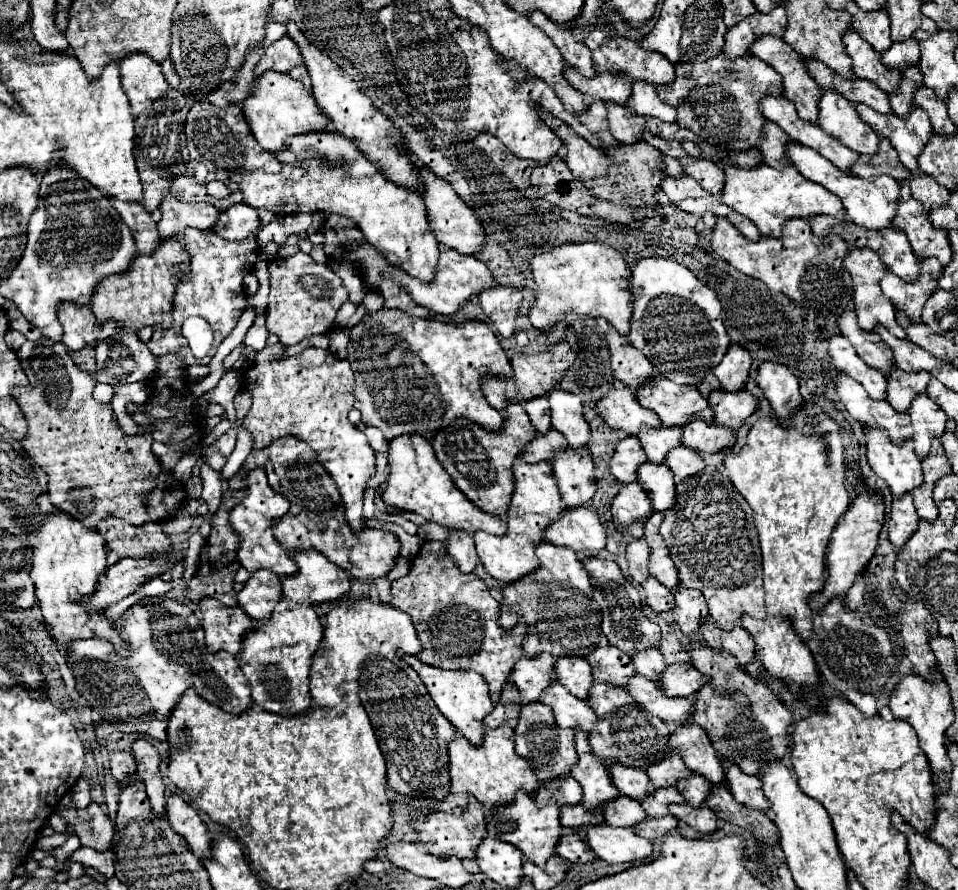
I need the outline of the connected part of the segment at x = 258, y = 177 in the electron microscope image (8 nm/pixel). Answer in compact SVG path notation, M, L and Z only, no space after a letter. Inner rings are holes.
M315 132L315 134L301 134L289 138L289 150L299 158L299 164L283 164L283 170L279 174L265 174L265 172L239 172L233 174L231 180L237 182L245 194L245 204L253 208L267 208L279 214L301 214L301 212L333 212L351 218L367 238L367 242L395 268L401 268L409 276L421 280L421 282L433 282L435 268L437 268L437 256L439 256L439 242L435 240L433 232L427 224L427 212L423 198L417 192L411 192L407 188L401 188L387 180L377 164L367 160L355 146L353 140L337 134L337 132ZM337 160L343 160L341 168L333 168Z

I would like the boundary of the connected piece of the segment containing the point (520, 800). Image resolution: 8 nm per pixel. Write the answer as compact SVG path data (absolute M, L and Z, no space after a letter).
M517 792L513 804L497 808L487 818L487 834L491 838L517 846L529 862L533 862L537 866L545 866L547 860L551 856L555 856L555 846L561 836L563 826L559 822L559 812L561 812L561 806L557 806L553 800L549 800L549 804L545 808L537 808L533 798L527 792Z

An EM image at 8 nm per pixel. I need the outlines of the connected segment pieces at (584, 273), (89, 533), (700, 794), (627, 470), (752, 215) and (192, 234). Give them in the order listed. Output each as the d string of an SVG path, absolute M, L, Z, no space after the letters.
M601 242L563 244L537 254L531 260L531 270L533 280L539 286L535 306L529 310L533 328L549 332L555 324L565 320L565 314L583 314L591 318L605 318L621 336L627 336L631 332L631 268L615 248Z
M55 510L55 514L47 516L39 532L29 534L29 542L33 546L31 578L37 588L37 600L43 612L43 622L49 626L51 636L65 650L69 650L69 644L73 640L103 638L113 644L119 656L129 656L125 640L115 630L115 622L105 618L105 608L81 606L81 600L97 590L97 580L101 572L107 570L107 552L101 534L85 528L79 520L73 520L69 514Z
M691 774L689 780L681 780L677 784L677 790L683 794L687 804L691 804L695 808L705 802L705 796L709 796L709 788L711 788L711 784L699 774Z
M629 436L629 438L623 438L617 444L617 450L615 450L615 456L609 462L609 468L611 468L611 474L619 482L627 484L627 482L637 480L637 468L645 462L647 462L647 456L641 448L641 442L637 438Z
M721 164L721 168L725 172L721 202L731 206L735 212L747 216L761 230L763 236L781 236L785 220L791 218L813 218L819 214L827 214L837 220L845 220L845 208L841 208L841 200L837 200L837 196L833 196L821 184L805 180L793 166L775 170L767 164L761 164L753 170L741 170L729 164Z
M195 228L185 230L183 242L185 242L185 250L191 258L191 276L185 278L177 286L177 294L175 294L175 302L173 302L173 328L171 330L161 330L161 328L153 330L153 338L147 344L147 348L155 356L177 354L177 356L181 356L181 360L185 360L185 366L191 366L195 362L205 364L205 362L209 362L209 358L195 360L185 336L181 334L183 320L193 314L205 318L213 330L213 350L215 350L231 334L239 316L245 310L247 296L245 296L245 288L243 288L243 276L253 270L259 244L257 244L255 236L249 236L239 242L229 242L213 232L199 232Z

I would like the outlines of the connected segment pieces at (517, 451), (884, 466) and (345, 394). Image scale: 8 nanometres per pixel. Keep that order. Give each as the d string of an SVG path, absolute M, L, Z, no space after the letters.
M511 402L507 410L503 412L505 424L499 432L489 432L477 424L471 424L469 420L457 420L449 428L439 430L433 436L433 450L445 472L451 476L453 484L483 512L493 514L493 516L505 516L505 508L509 508L509 496L513 496L513 460L521 456L521 448L537 434L525 408L519 402Z
M865 428L865 436L867 460L873 472L887 482L893 498L901 498L923 482L921 460L917 458L911 440L897 446L889 440L885 430L879 428Z
M281 342L265 346L257 352L253 366L243 374L243 388L253 394L253 406L243 424L253 434L255 448L267 448L273 440L285 436L307 442L339 488L347 524L355 528L355 532L361 532L367 528L363 492L375 474L375 452L367 436L347 420L353 408L353 384L355 378L349 362L329 350L309 348L285 358L285 346Z

